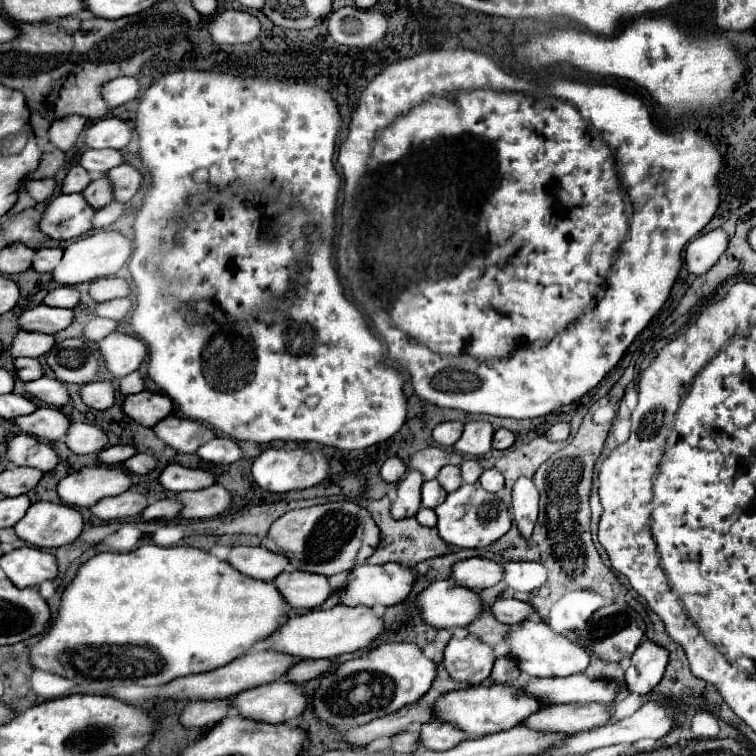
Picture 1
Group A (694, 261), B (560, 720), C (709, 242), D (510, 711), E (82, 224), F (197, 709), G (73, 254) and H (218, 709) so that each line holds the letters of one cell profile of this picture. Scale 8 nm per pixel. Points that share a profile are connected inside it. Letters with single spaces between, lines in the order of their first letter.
A C
B
D
E
F H
G

